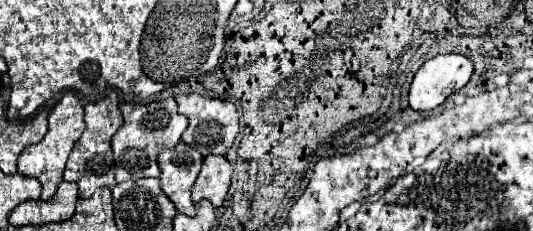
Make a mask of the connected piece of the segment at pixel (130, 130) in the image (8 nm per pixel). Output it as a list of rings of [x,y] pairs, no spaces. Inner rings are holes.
[[[172,97],[150,103],[120,103],[120,111],[124,115],[124,125],[112,137],[116,183],[136,181],[142,177],[160,177],[156,157],[160,151],[172,149],[180,141],[188,125],[186,117],[176,111],[176,101]]]

